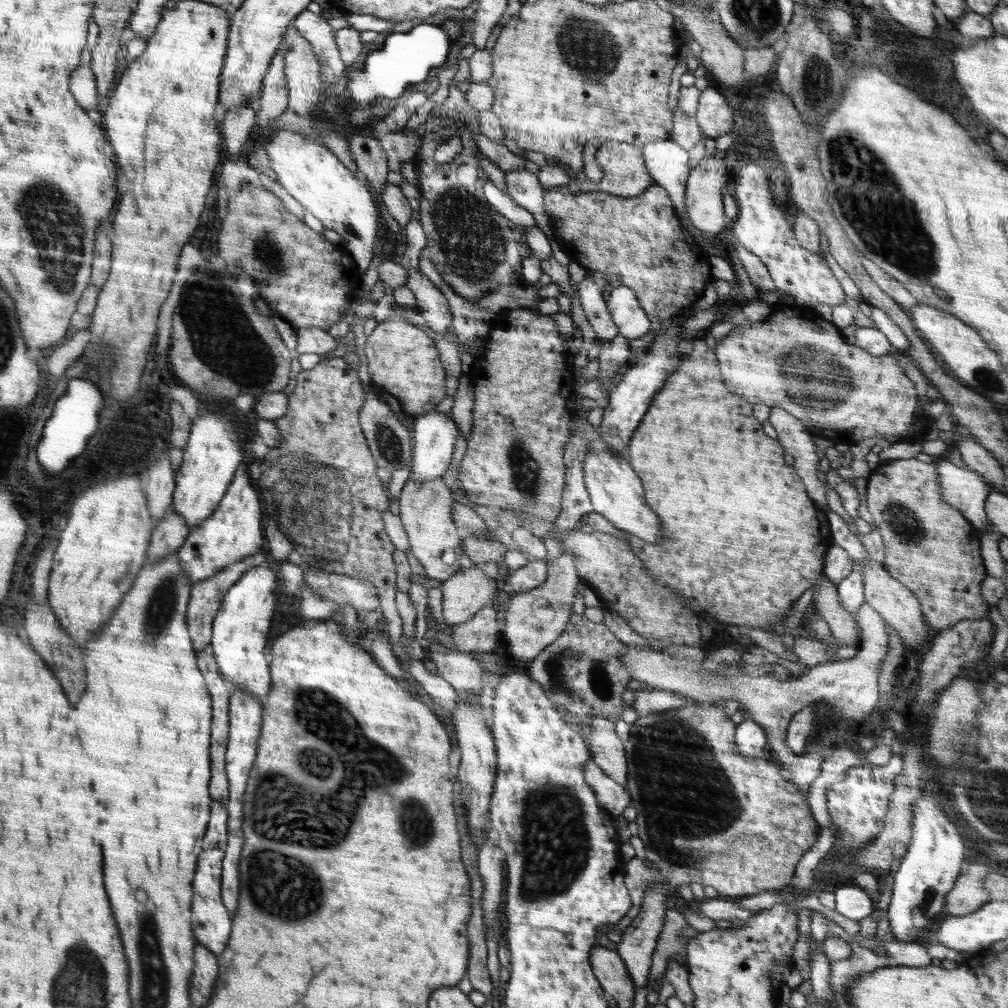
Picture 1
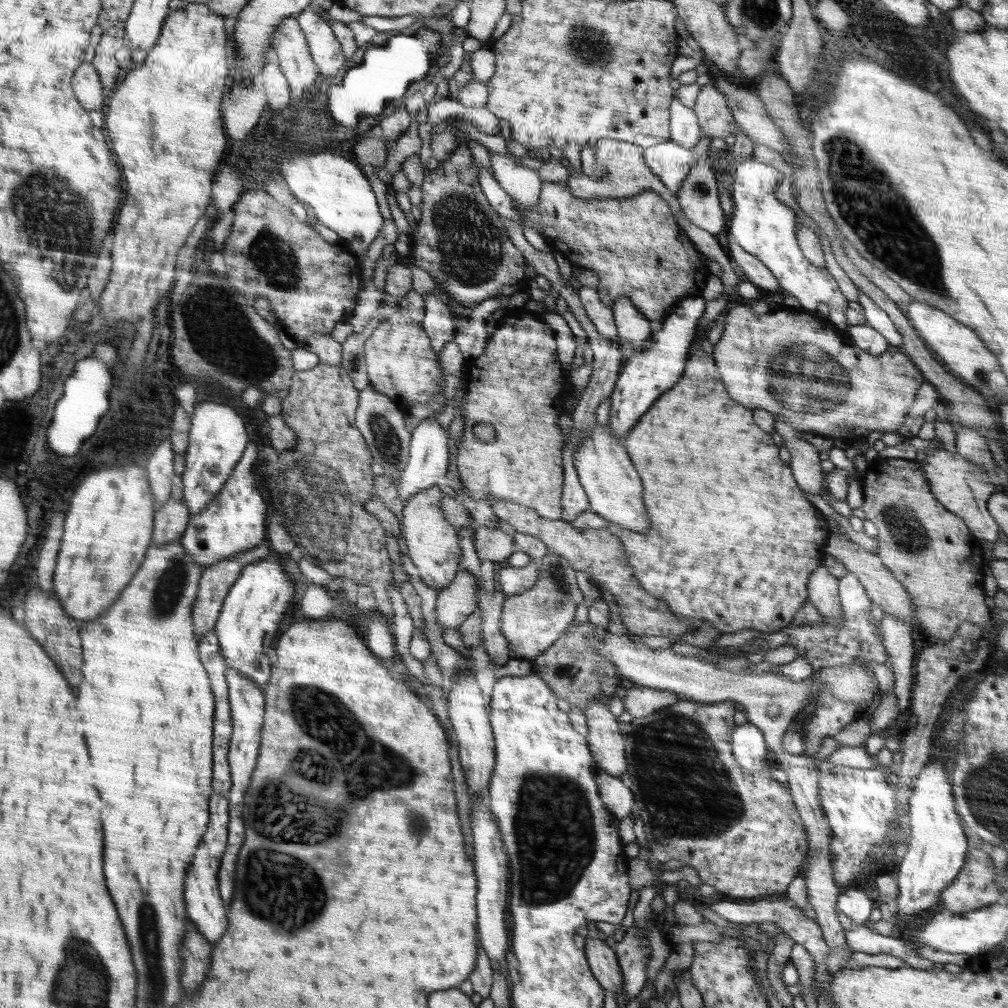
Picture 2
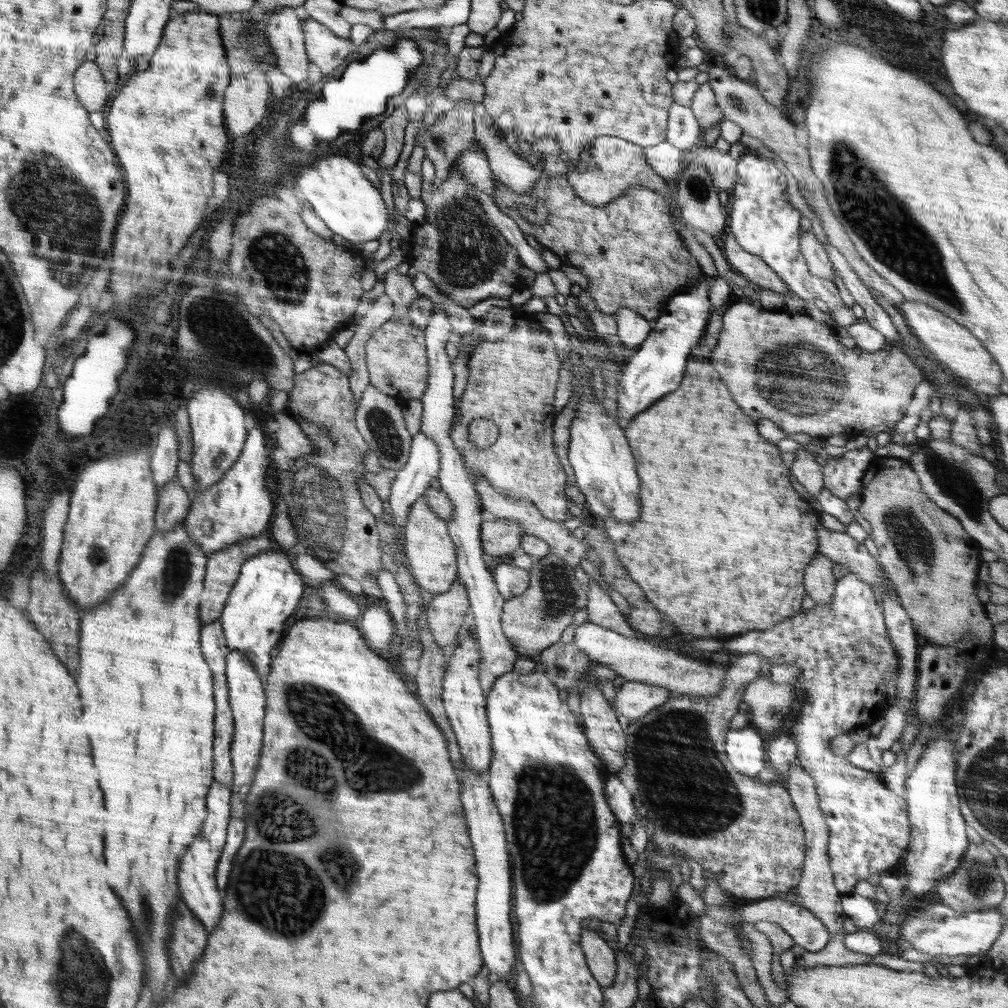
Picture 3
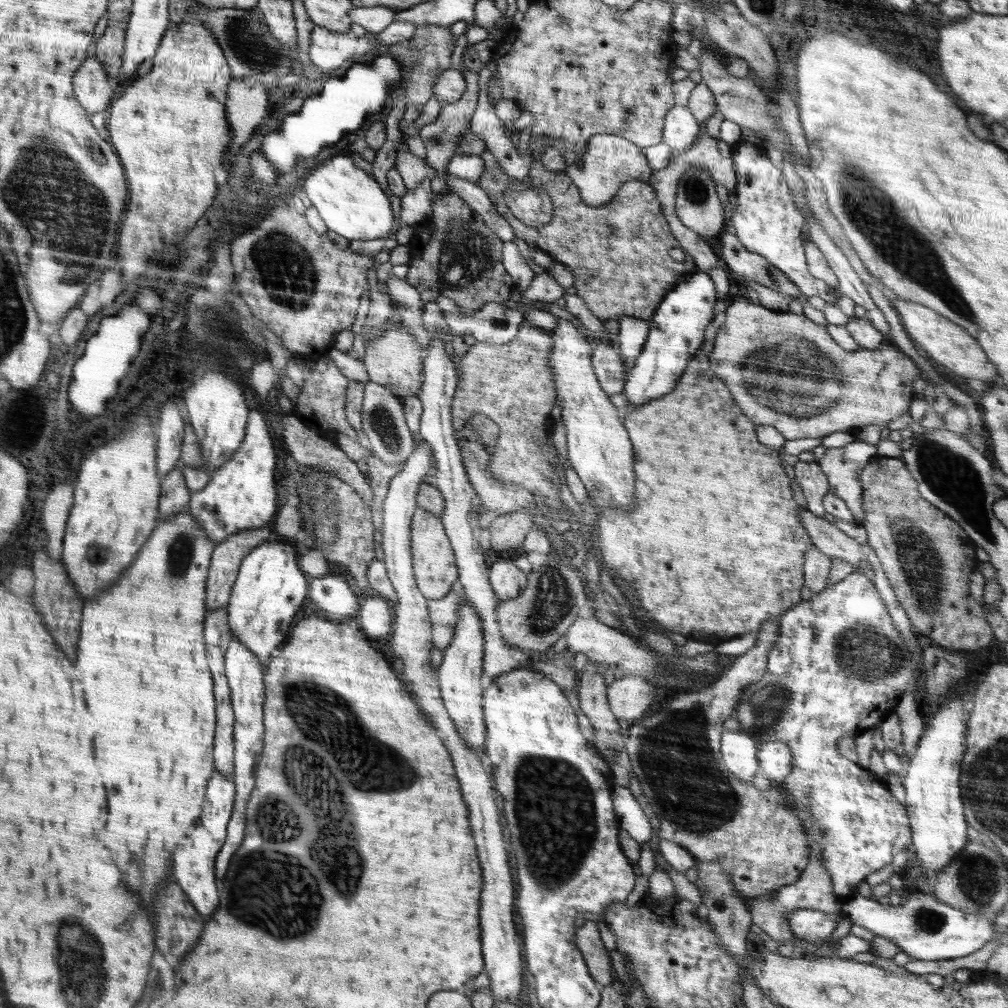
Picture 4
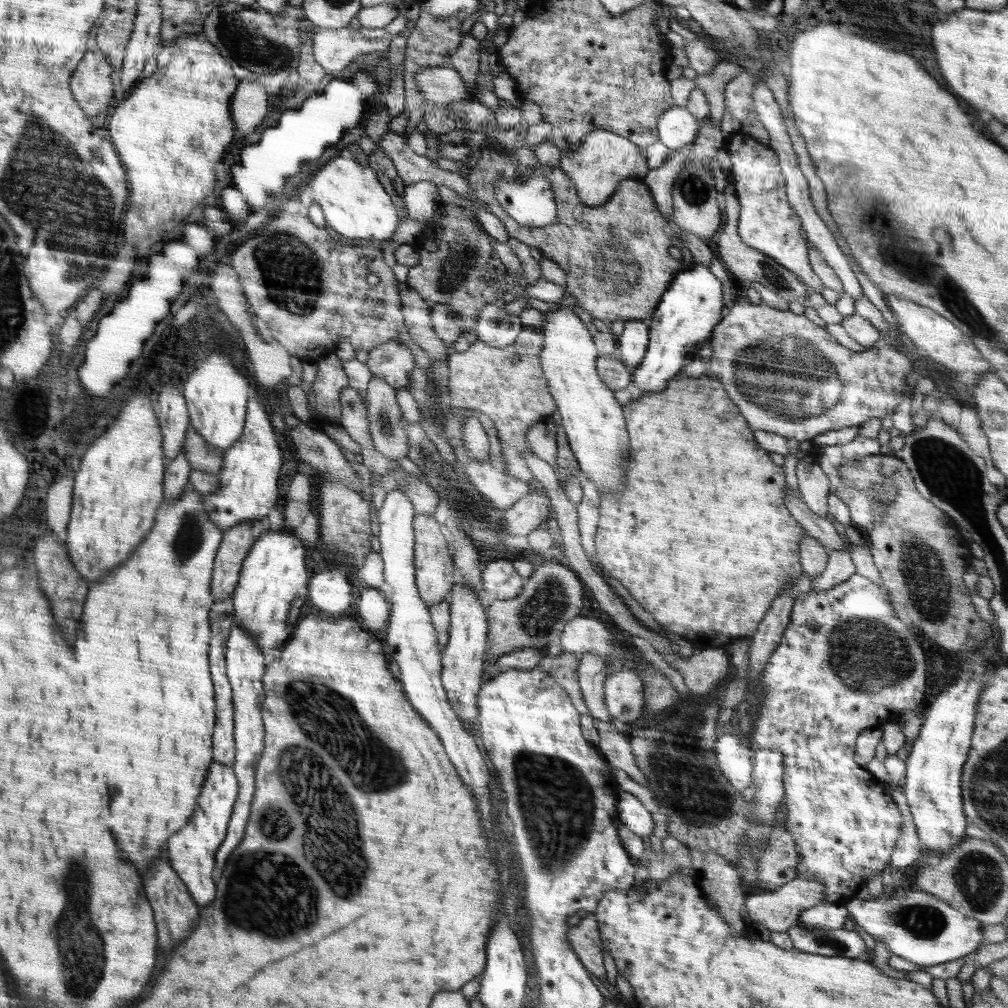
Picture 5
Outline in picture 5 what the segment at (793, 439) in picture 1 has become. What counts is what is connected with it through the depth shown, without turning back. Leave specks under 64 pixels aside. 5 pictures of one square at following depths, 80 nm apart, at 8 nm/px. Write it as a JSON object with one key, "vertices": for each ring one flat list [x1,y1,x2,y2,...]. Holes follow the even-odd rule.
{"vertices":[[813,456,799,462,795,471,798,488,802,493,801,499,814,514,826,518,828,516,827,498,830,493,827,474]]}

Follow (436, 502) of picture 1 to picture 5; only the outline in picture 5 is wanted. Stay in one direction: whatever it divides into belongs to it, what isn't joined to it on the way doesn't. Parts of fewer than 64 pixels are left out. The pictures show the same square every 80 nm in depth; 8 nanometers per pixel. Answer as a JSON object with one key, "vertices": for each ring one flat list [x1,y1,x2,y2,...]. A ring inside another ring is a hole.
{"vertices":[[415,515,413,520,415,583,417,584,421,599,429,607,444,601,444,596,455,586,454,574,452,573,454,572,454,562,448,553,448,543,446,543,444,535,440,532,440,525,433,515]]}

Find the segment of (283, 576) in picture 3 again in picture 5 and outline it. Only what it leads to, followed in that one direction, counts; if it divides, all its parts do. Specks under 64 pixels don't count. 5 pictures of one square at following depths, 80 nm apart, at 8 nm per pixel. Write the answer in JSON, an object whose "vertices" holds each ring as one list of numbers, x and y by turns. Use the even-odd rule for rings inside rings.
{"vertices":[[269,530,258,538,241,568,241,576,237,588,231,594,233,606,236,608,236,623,240,628,253,634,260,650,280,647,286,638,292,634,296,620,300,616,300,610,308,599,310,568,306,564,308,553,301,539,286,530]]}

